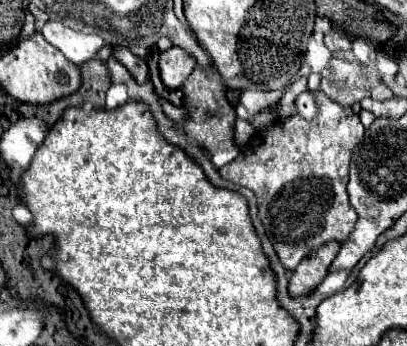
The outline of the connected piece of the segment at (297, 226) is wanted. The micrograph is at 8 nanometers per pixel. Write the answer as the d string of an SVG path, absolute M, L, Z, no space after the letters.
M321 91L313 95L321 109L313 121L279 119L281 123L259 131L257 139L219 171L223 179L255 193L257 217L265 231L271 231L273 247L287 271L293 271L301 259L325 243L343 243L357 221L357 211L347 197L347 181L353 147L361 143L365 129L351 109L325 99Z

